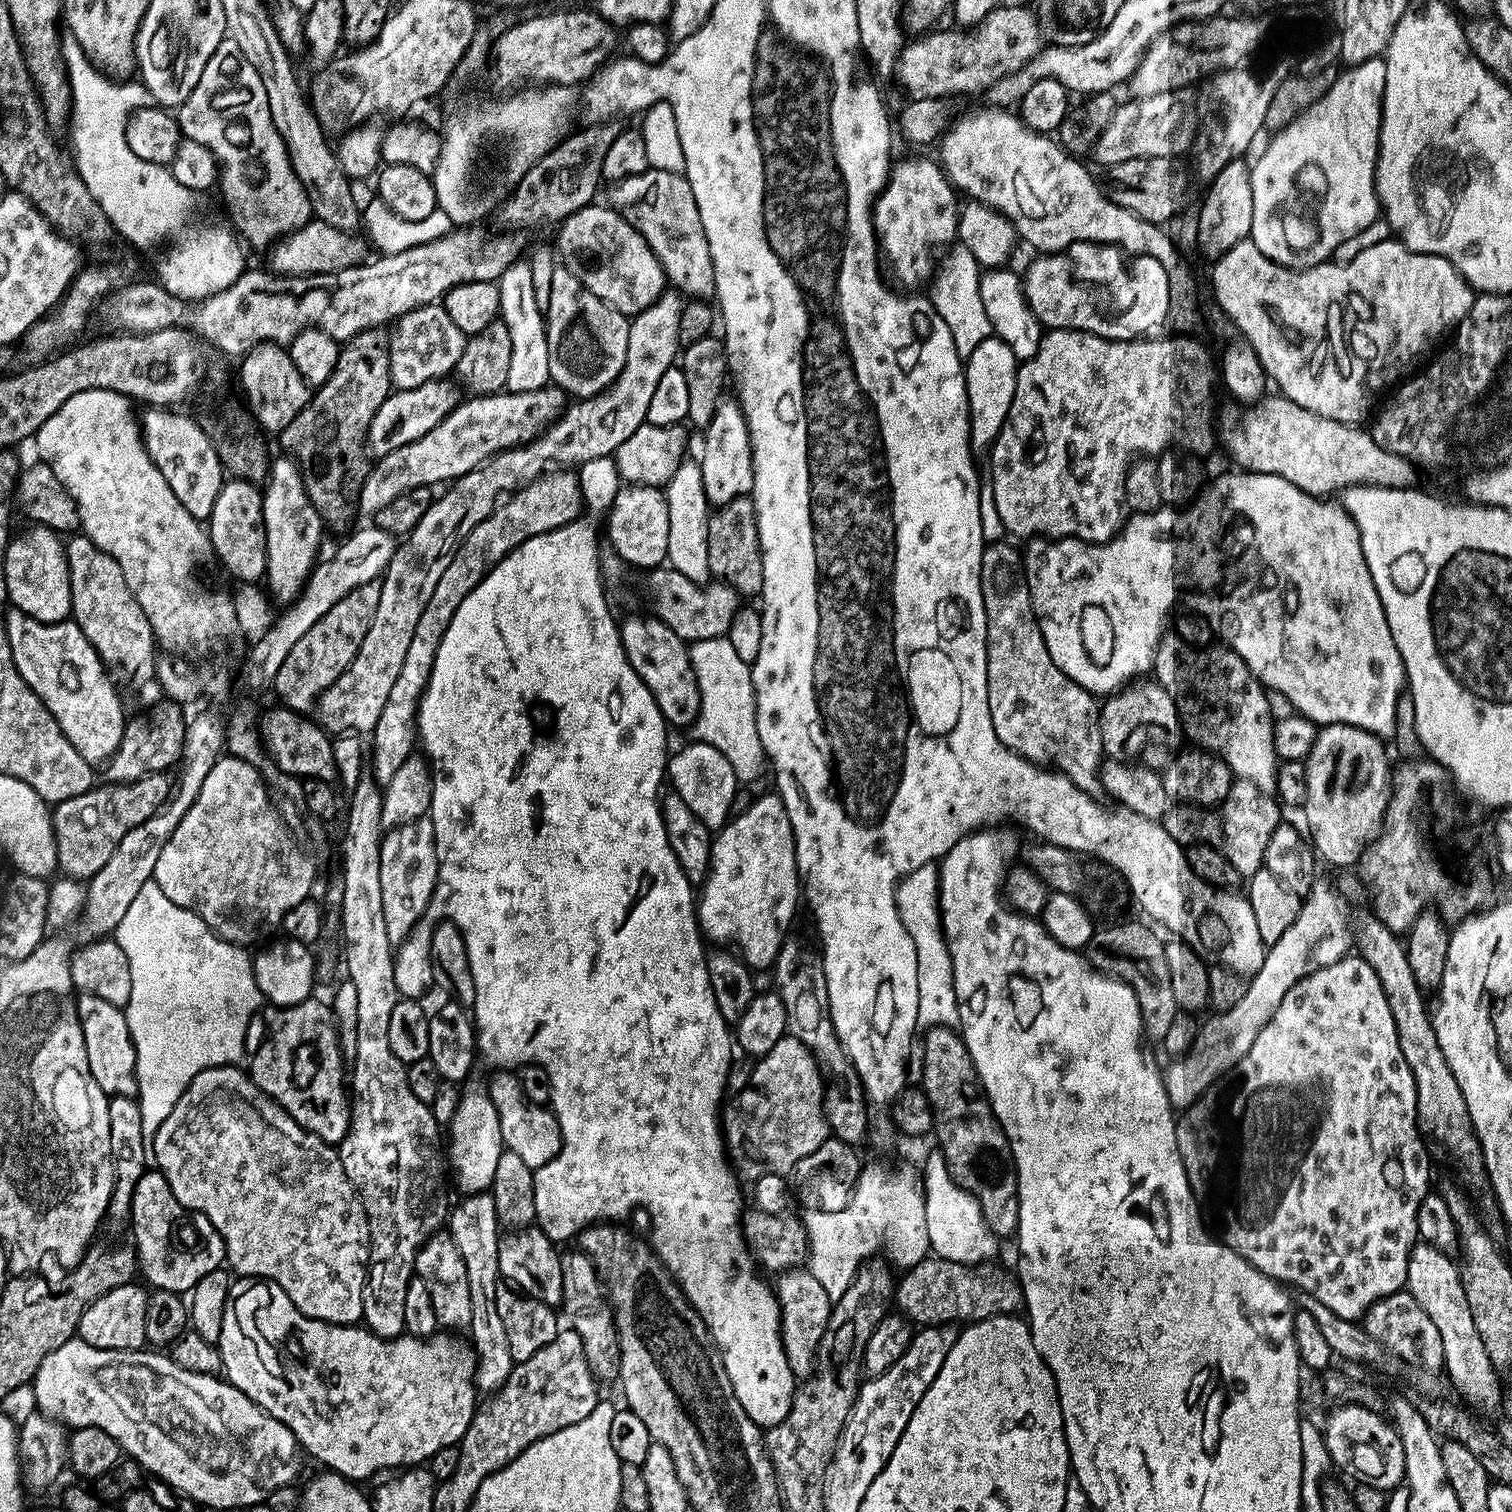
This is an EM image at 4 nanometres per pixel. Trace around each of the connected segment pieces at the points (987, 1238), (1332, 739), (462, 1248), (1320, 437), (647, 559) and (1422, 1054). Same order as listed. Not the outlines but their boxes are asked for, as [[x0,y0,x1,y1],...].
[[924,1150,1001,1264],[1302,724,1393,868],[446,1192,514,1394],[1218,394,1413,498],[606,484,670,569],[1354,914,1485,1193]]

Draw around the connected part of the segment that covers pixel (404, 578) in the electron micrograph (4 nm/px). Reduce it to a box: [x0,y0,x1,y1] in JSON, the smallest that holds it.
[316,290,683,736]

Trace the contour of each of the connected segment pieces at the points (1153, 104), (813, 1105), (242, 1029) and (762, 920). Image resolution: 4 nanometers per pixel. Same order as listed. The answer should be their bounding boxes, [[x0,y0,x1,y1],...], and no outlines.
[[1092,86,1200,168],[722,1034,830,1182],[114,882,265,1142],[696,795,802,970]]

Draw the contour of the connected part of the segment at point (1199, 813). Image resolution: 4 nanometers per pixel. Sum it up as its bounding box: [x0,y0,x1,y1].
[1162,780,1282,878]

